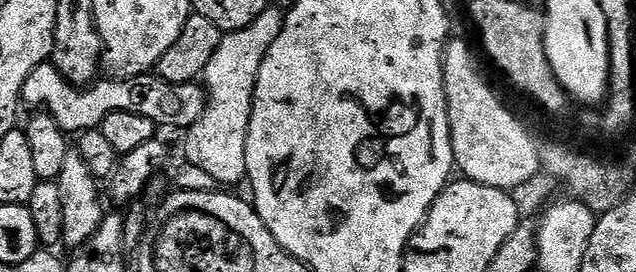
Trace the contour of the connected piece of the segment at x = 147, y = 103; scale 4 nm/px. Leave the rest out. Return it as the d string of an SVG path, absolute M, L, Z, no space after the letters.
M48 61L37 65L37 69L29 73L29 81L25 81L23 86L22 102L26 106L28 103L29 106L35 107L31 109L42 109L46 114L52 115L59 128L68 133L102 128L109 113L138 113L140 117L149 117L149 121L153 121L156 128L186 129L192 127L197 117L201 117L201 113L207 108L207 93L198 82L165 81L158 73L128 79L103 77L94 85L76 85L67 82L54 63Z

